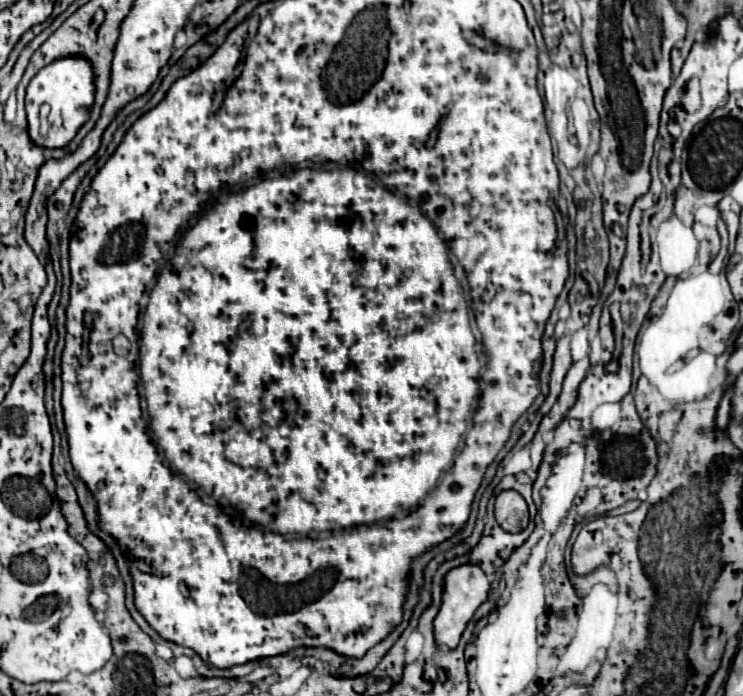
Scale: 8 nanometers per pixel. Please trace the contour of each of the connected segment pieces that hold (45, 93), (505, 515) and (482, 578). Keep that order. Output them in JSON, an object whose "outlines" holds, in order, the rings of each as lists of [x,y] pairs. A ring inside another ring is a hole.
{"outlines":[[[[82,57],[58,59],[42,68],[26,89],[25,110],[30,137],[40,147],[64,147],[86,123],[94,103],[94,73]]],[[[502,491],[496,497],[496,521],[508,533],[520,533],[530,521],[528,505],[516,491]]],[[[460,565],[444,577],[442,609],[434,619],[434,635],[436,635],[438,645],[448,645],[450,649],[454,649],[458,645],[460,635],[464,633],[468,621],[474,617],[476,609],[488,599],[488,591],[490,591],[490,583],[488,583],[484,571],[474,565]]]]}

